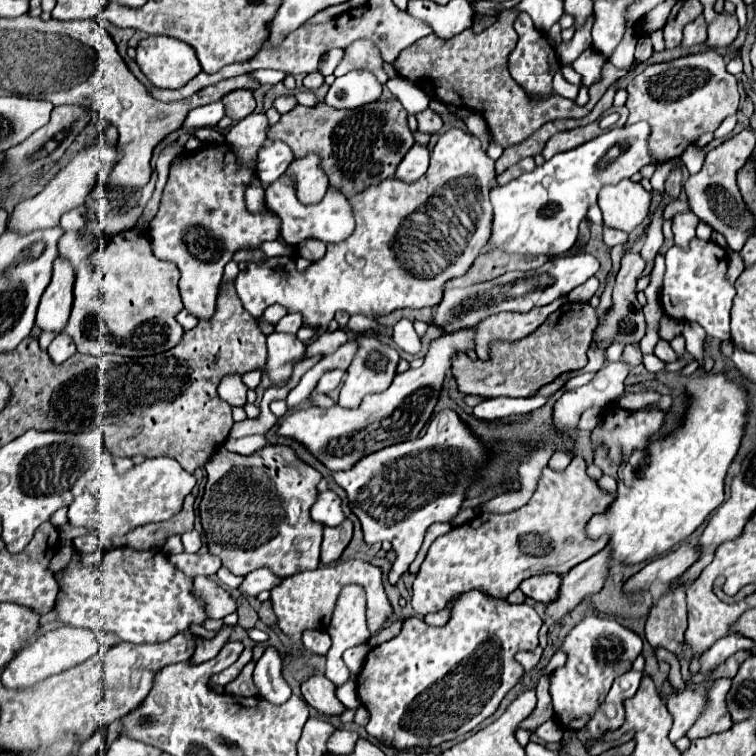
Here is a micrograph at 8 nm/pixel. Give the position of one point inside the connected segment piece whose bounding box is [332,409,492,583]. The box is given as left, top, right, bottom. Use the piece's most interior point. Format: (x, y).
(397, 492)

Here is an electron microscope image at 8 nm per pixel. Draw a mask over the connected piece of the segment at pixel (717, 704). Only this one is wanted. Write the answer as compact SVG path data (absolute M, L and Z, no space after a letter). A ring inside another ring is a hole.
M716 679L714 691L710 691L710 711L694 723L694 727L686 733L690 739L700 739L700 737L710 737L714 733L728 731L732 727L732 717L726 709L726 695L730 691L732 679Z

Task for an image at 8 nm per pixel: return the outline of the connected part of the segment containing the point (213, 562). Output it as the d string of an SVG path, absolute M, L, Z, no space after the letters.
M182 552L180 555L169 555L168 561L174 567L180 569L184 575L192 578L196 577L196 575L214 575L222 565L220 559L210 555L210 553L196 555L196 553Z

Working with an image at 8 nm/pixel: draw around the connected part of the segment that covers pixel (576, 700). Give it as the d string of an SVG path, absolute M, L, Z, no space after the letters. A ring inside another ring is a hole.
M590 615L582 619L562 643L562 651L568 653L564 667L556 669L550 681L550 695L558 723L564 729L582 729L604 703L612 681L630 671L634 659L642 651L642 639L638 633L622 627L614 619L600 619Z

